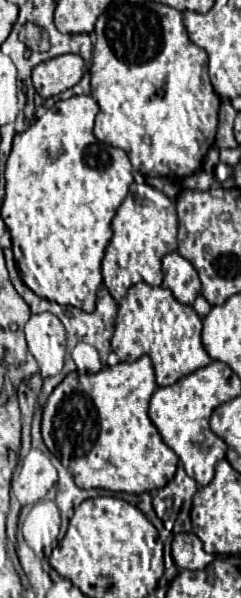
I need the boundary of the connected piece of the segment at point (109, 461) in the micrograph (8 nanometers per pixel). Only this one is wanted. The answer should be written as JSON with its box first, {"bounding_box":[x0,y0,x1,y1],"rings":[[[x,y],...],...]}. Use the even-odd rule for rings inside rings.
{"bounding_box":[43,356,177,492],"rings":[[[141,356],[135,362],[119,362],[117,366],[107,366],[97,374],[71,372],[53,390],[43,408],[43,438],[49,450],[69,450],[69,470],[75,484],[81,488],[105,488],[111,492],[151,492],[159,490],[173,478],[177,470],[177,454],[161,440],[157,428],[147,416],[149,400],[157,390],[155,372],[149,356]]]}

